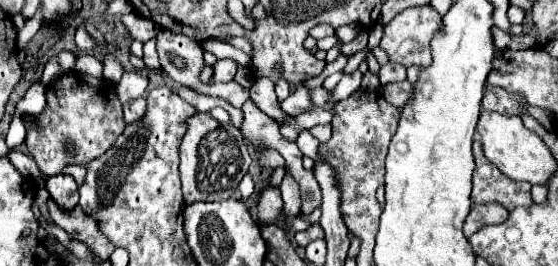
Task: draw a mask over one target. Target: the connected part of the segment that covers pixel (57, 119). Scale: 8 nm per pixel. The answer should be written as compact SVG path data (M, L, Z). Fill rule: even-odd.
M67 71L59 75L47 91L47 105L39 115L25 115L23 123L27 127L25 145L29 155L37 161L43 177L53 177L63 171L63 167L89 161L103 155L109 145L125 129L121 101L115 93L115 87L107 81L81 75L77 71ZM35 119L35 125L33 125Z

